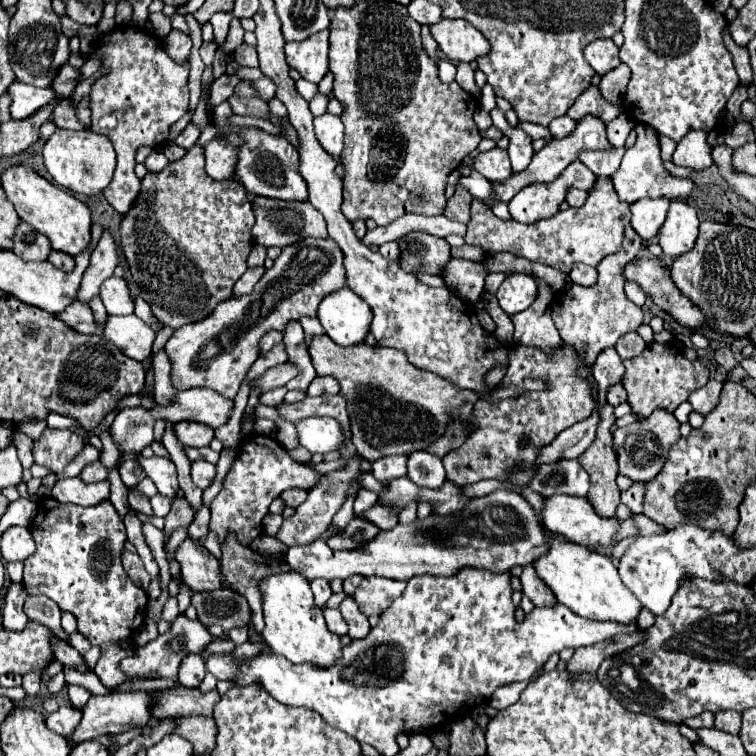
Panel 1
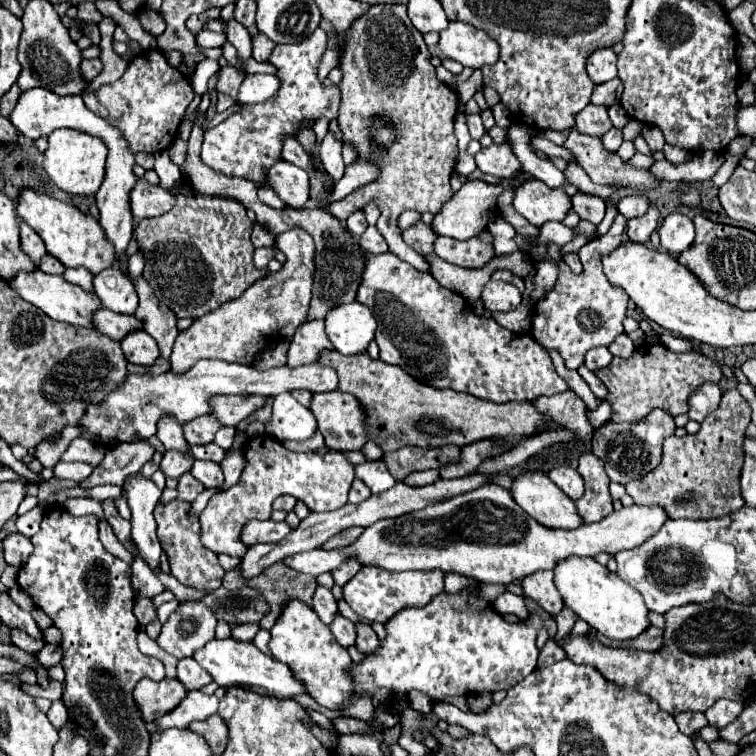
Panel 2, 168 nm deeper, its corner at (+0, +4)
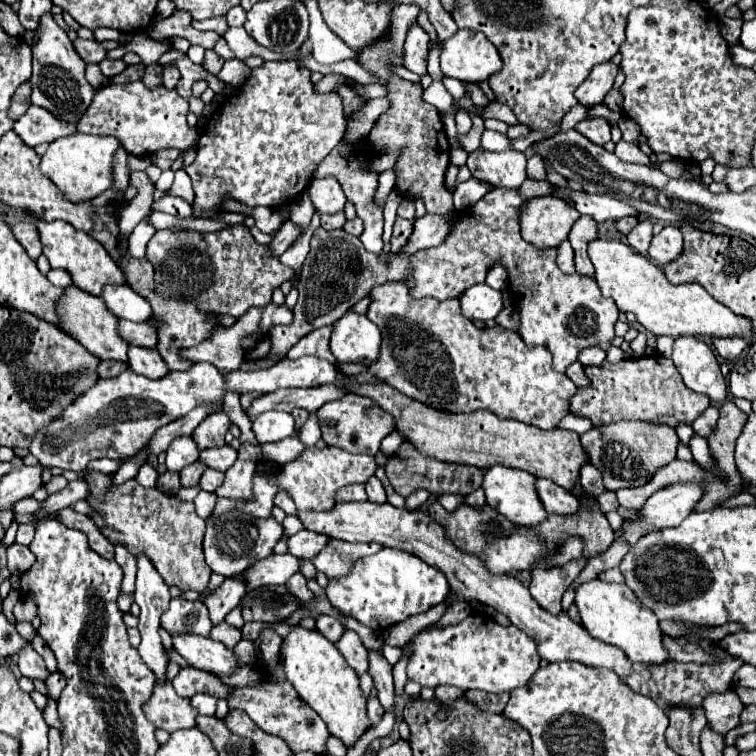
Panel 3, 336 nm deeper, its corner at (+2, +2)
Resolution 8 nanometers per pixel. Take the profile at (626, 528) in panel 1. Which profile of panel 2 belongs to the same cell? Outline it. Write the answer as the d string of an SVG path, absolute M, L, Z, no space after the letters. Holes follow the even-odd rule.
M488 484L400 518L378 520L364 528L362 536L346 548L314 548L298 552L296 556L288 556L286 564L298 572L320 576L340 568L350 558L356 558L362 566L376 566L388 572L442 570L446 574L464 574L480 582L510 584L536 570L552 570L558 560L568 556L596 556L600 552L616 554L620 550L636 548L636 544L642 544L648 536L656 534L666 520L668 514L662 508L634 504L620 512L612 512L596 524L584 524L574 530L544 528L532 520L516 500L512 500L510 490L498 484Z

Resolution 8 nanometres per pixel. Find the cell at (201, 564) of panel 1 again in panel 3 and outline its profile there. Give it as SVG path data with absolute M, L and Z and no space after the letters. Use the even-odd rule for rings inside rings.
M84 472L82 480L90 484L90 496L86 496L86 500L92 506L92 512L88 516L102 534L106 532L106 538L110 538L114 546L122 544L130 548L136 558L146 554L168 586L178 586L184 592L206 590L212 572L204 562L204 520L196 514L194 502L180 500L158 488L144 488L134 478L116 486L110 474Z

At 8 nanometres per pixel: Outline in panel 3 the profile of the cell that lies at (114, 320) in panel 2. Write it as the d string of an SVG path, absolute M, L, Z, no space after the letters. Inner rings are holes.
M120 320L118 330L120 330L120 336L132 346L156 348L156 330L154 330L154 326L150 322L126 322L126 320Z

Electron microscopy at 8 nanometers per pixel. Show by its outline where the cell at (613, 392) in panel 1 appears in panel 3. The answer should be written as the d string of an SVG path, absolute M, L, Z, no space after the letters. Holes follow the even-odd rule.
M574 362L570 368L566 368L566 376L576 382L576 386L586 386L588 378L584 376L584 366L580 362Z

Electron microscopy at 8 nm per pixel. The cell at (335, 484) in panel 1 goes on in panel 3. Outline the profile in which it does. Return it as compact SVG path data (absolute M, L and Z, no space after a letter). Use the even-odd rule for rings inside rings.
M228 510L226 514L218 514L218 518L210 518L206 522L206 534L204 534L204 554L206 564L212 572L222 576L240 574L248 566L254 564L254 560L262 560L272 554L272 548L282 538L282 524L278 524L272 516L270 518L250 518L250 514L242 514L242 510Z

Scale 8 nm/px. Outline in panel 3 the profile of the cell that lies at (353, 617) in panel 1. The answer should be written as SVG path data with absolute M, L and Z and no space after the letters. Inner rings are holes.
M370 650L370 670L374 678L374 688L378 690L378 700L388 712L394 706L394 682L392 682L392 666L386 662L382 654Z

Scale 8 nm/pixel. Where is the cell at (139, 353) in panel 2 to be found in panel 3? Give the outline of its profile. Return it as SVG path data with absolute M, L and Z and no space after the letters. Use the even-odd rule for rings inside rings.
M130 346L128 364L130 364L132 372L146 376L150 380L158 380L170 372L166 362L162 360L162 356L156 350L148 350L148 348L140 348L140 346Z

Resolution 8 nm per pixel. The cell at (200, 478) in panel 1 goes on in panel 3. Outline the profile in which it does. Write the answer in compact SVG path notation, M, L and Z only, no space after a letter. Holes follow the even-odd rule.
M208 468L202 474L202 478L200 478L200 488L206 490L206 492L214 492L222 482L224 482L224 472L218 472L218 470Z

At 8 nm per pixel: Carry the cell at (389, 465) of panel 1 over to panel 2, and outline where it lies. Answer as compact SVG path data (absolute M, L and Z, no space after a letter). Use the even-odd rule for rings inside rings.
M382 458L374 460L374 462L358 464L356 478L360 478L372 490L372 494L386 492L388 488L392 488L396 484L396 478L392 478L392 474L388 472L388 466L384 464Z

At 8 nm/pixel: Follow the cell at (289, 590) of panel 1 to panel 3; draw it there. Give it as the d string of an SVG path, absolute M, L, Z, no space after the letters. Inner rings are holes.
M294 626L282 642L282 666L286 678L294 684L300 698L316 710L316 714L326 722L328 732L346 748L352 748L358 738L372 726L366 716L366 698L360 690L358 676L354 670L350 670L336 646L322 634Z

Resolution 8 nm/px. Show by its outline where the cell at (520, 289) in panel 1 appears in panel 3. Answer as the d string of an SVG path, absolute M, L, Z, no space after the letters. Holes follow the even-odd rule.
M476 284L460 296L460 310L468 320L494 320L502 310L502 294L488 284Z

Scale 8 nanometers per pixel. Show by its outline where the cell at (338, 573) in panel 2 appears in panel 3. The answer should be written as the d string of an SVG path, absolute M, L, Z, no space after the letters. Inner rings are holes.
M332 540L330 544L326 544L326 550L322 550L322 554L314 556L312 564L320 572L324 572L328 578L344 576L344 574L350 572L352 562L356 562L356 558L375 554L382 548L383 546L376 542L350 543L342 542L342 540Z

